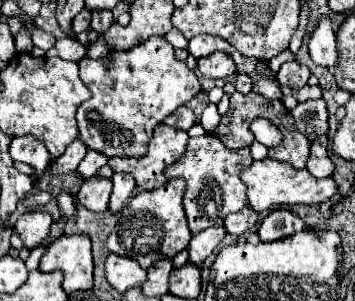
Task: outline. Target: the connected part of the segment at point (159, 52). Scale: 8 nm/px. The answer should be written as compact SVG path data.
M159 36L129 48L113 50L99 60L79 60L81 78L91 90L91 98L77 110L79 134L87 148L105 156L143 156L153 136L153 128L161 124L175 108L189 102L201 92L201 84L193 70L187 68L173 52L173 46Z

